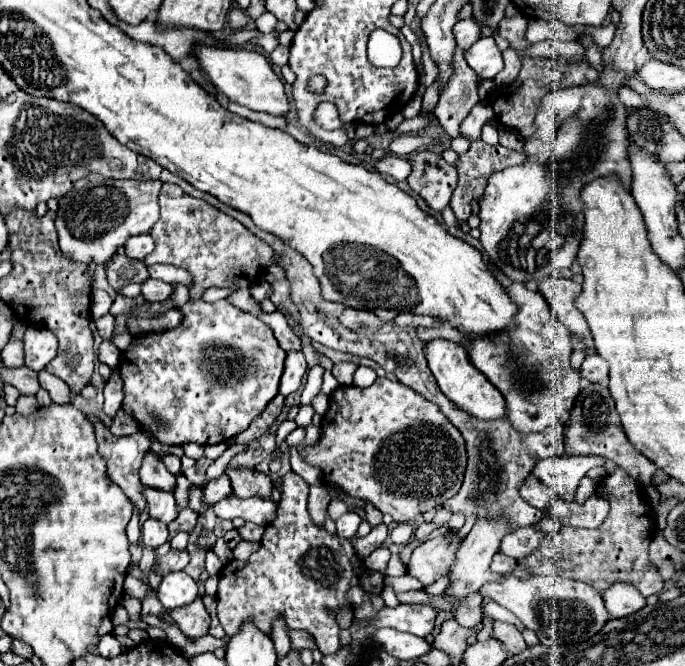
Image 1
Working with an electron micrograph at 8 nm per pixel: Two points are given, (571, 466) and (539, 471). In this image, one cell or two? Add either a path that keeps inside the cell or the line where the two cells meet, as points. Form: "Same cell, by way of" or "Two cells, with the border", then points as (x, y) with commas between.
Same cell, by way of (555, 469)

